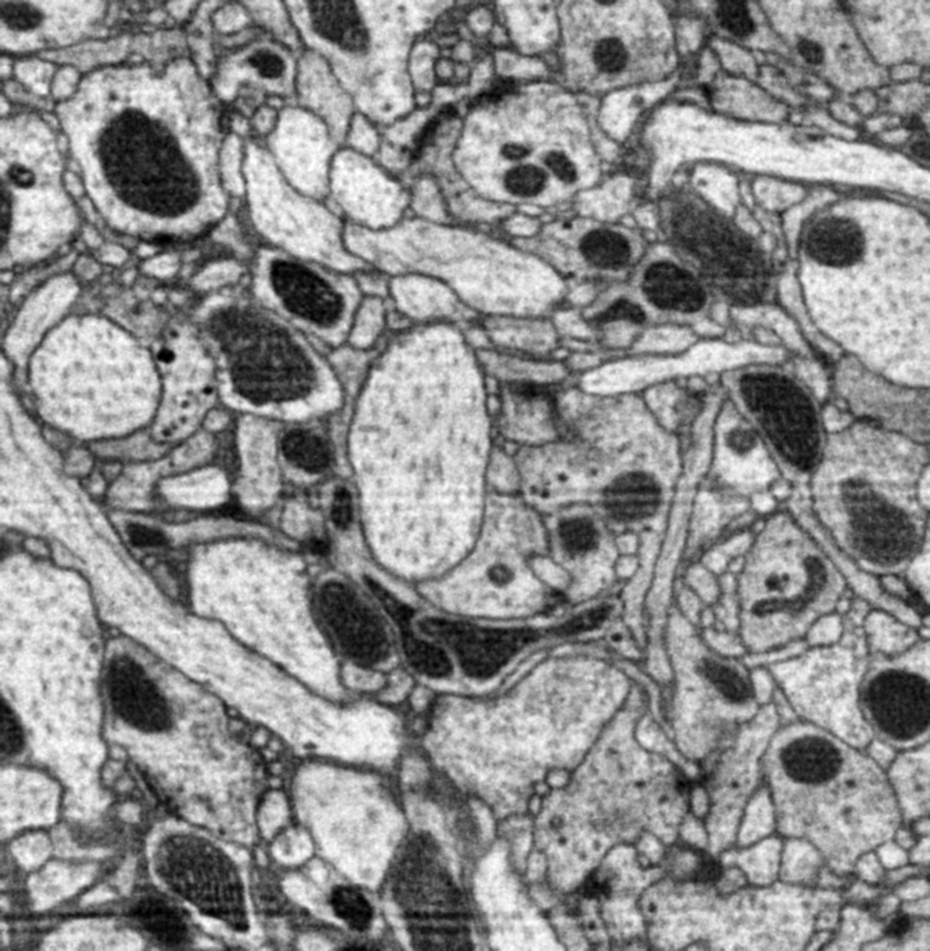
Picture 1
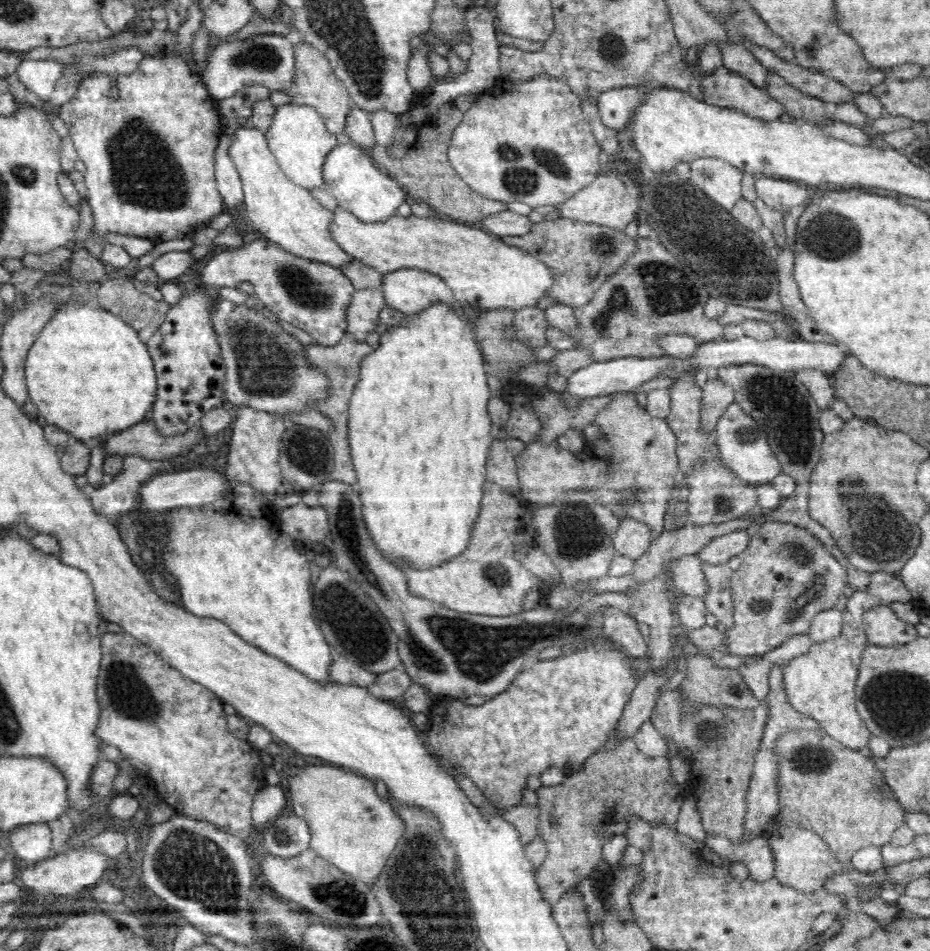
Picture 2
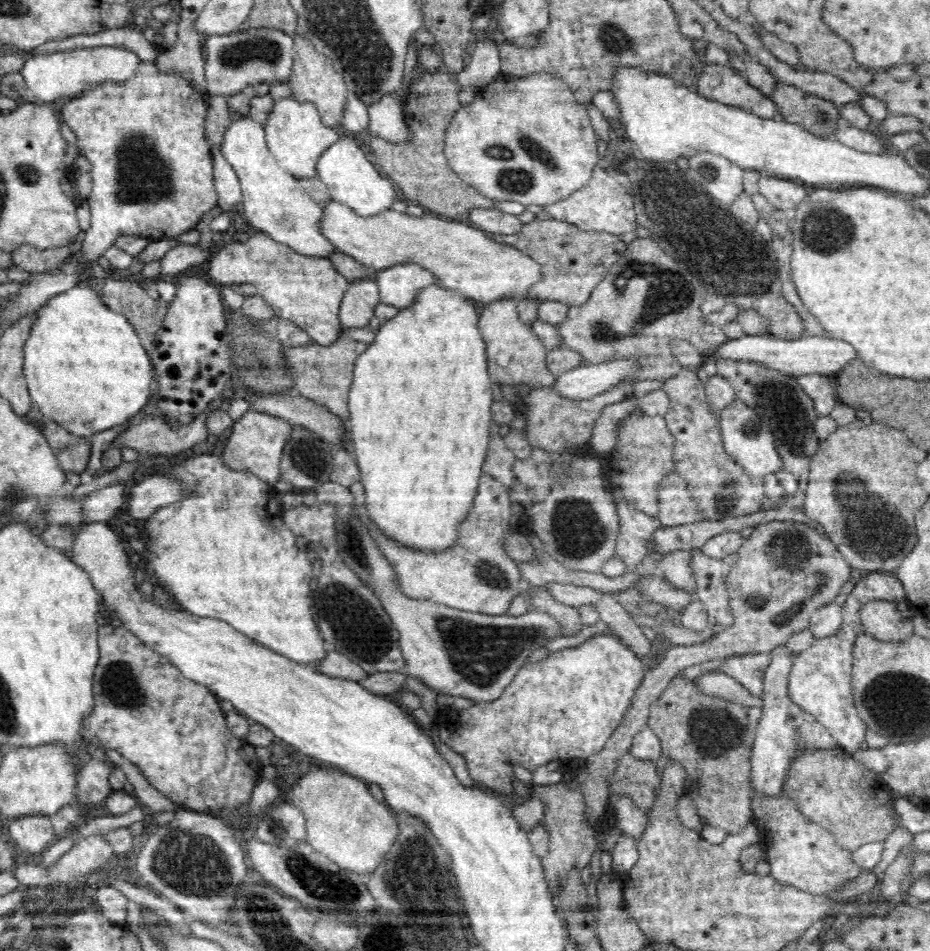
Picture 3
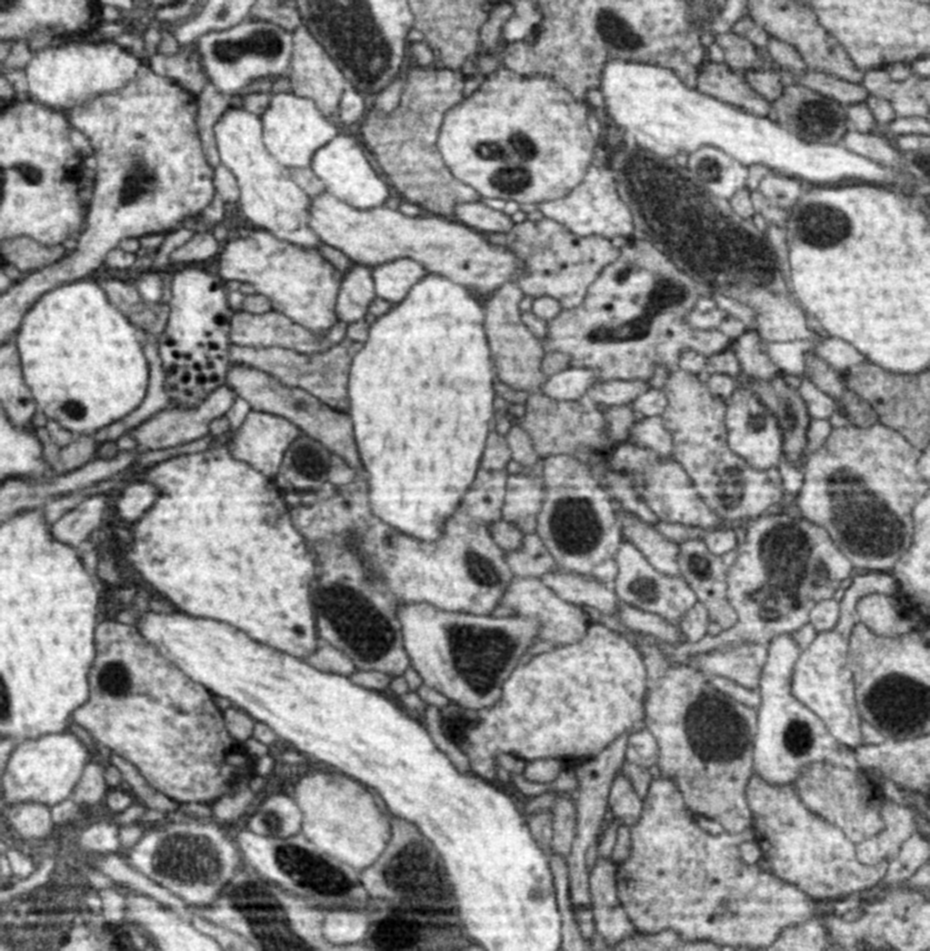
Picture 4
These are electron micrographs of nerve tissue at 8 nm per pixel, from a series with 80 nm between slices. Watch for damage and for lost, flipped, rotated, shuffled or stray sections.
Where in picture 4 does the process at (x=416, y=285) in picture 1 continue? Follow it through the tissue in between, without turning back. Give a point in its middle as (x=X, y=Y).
(x=394, y=280)

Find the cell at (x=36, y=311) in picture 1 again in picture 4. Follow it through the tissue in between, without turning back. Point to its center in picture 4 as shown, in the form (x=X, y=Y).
(x=4, y=379)

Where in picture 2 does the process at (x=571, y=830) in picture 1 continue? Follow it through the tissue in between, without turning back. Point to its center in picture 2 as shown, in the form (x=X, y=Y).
(x=597, y=801)

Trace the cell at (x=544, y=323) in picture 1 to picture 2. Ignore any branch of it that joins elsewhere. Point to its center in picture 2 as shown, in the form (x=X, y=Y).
(x=530, y=324)

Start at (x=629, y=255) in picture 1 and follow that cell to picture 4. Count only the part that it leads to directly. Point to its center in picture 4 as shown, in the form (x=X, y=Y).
(x=563, y=265)

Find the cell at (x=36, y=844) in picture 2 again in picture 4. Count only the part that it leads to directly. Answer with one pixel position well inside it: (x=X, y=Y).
(x=32, y=821)

